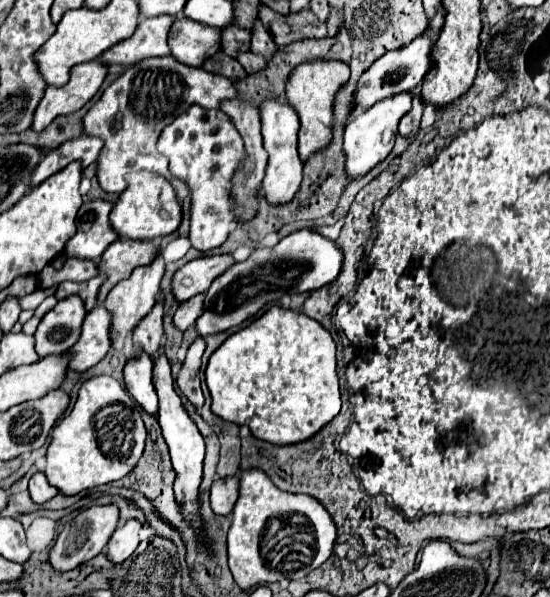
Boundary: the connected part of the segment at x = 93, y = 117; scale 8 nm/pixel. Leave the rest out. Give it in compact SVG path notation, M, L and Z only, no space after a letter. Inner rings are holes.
M173 56L145 58L127 68L115 82L111 82L101 98L89 108L83 118L83 134L99 136L105 146L97 158L97 180L105 192L121 194L129 186L129 176L139 170L155 172L167 178L177 198L187 198L189 190L185 182L179 182L169 172L169 162L157 152L159 134L177 116L177 110L187 110L197 104L205 110L219 110L223 98L235 98L237 90L229 78L211 74L203 68L193 68L177 62ZM159 126L159 130L157 130Z

